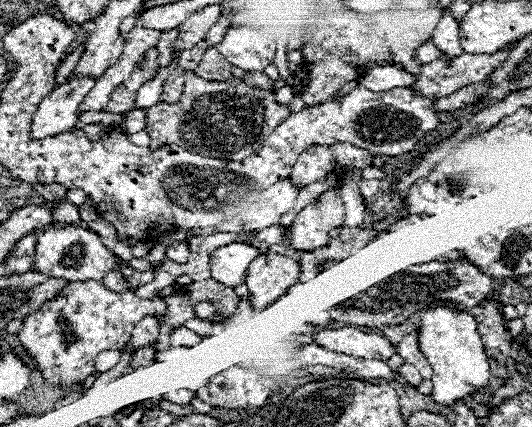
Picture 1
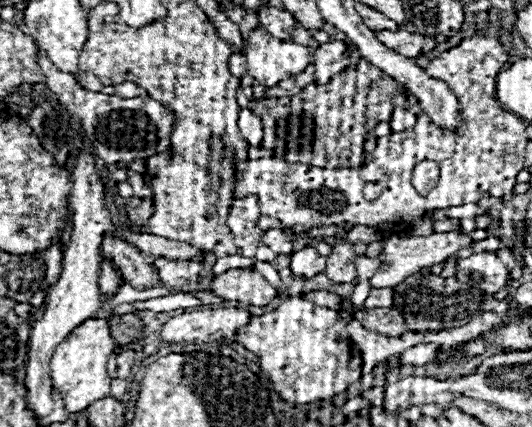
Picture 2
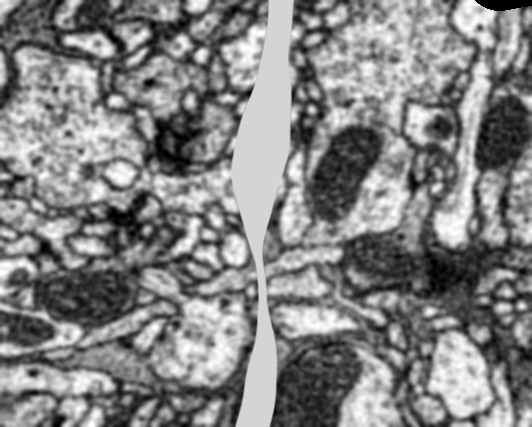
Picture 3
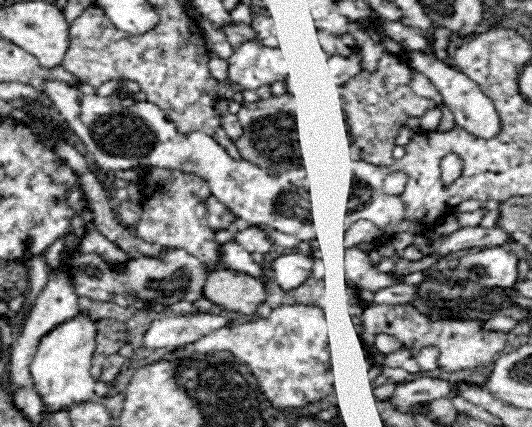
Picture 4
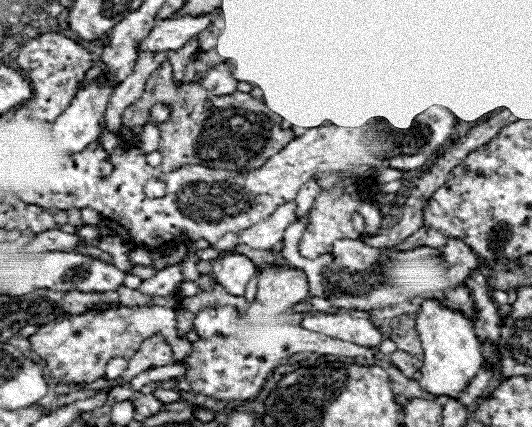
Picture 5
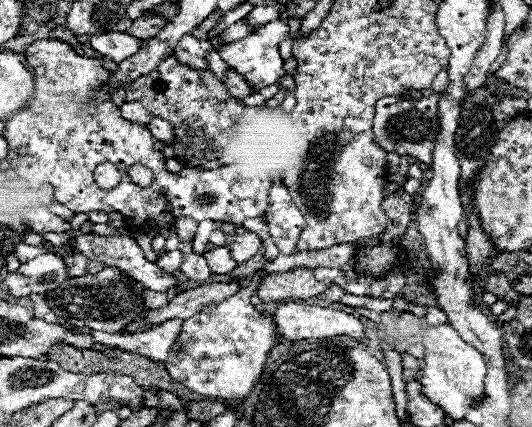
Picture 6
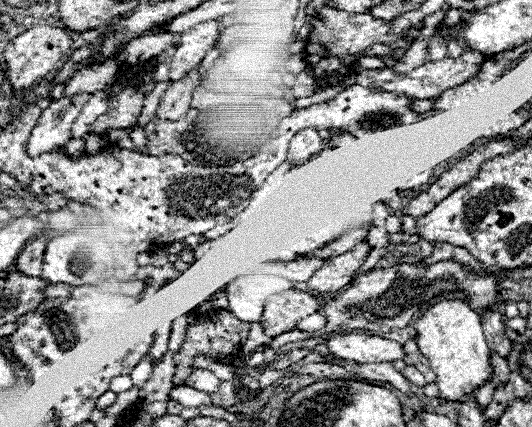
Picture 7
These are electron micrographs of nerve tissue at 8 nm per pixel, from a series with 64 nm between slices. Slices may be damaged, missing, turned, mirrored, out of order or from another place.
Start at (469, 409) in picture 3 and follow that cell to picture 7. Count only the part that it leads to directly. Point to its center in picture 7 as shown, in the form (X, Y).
(450, 334)

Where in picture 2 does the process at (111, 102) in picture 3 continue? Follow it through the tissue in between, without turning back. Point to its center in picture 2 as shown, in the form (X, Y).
(402, 120)

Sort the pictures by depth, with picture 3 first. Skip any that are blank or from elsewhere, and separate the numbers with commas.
3, 6, 2, 4, 5, 1, 7

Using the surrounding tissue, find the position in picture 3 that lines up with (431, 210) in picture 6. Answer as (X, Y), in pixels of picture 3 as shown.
(447, 213)

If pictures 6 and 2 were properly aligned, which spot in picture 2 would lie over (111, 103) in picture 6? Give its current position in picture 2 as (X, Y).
(420, 103)

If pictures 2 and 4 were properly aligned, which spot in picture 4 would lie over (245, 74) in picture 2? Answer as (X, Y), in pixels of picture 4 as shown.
(229, 78)

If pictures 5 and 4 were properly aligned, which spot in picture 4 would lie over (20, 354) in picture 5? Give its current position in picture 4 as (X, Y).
(522, 351)

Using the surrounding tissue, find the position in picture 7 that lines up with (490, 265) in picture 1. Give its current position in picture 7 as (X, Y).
(489, 260)

